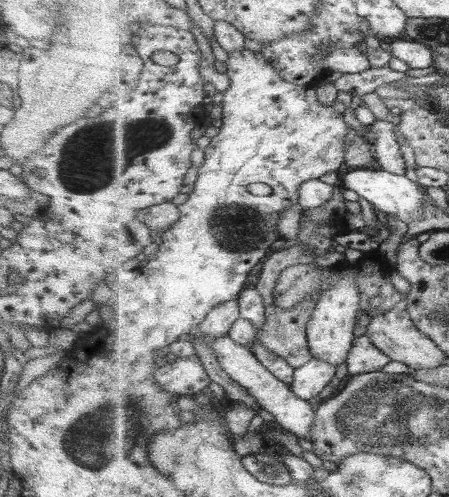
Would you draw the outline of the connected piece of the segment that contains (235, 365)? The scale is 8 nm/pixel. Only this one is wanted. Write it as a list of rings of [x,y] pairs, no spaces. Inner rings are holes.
[[[231,336],[214,338],[210,340],[208,345],[215,351],[216,357],[227,374],[233,380],[241,383],[251,393],[251,396],[259,401],[263,409],[274,414],[275,421],[285,431],[291,432],[297,438],[310,440],[316,417],[316,409],[313,408],[312,401],[299,398],[289,383],[279,380],[267,367],[261,364],[261,361],[251,352],[250,348],[238,344]]]

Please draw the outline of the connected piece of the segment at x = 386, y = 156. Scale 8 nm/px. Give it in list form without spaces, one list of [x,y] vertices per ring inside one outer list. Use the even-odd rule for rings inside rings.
[[[385,120],[375,121],[369,128],[375,134],[373,143],[376,165],[391,174],[406,174],[406,160],[397,137],[398,126]]]

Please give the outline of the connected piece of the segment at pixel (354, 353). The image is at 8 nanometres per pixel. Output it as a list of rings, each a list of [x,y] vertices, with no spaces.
[[[361,335],[354,340],[346,360],[347,370],[351,375],[360,375],[368,372],[377,372],[385,368],[392,358],[389,358],[367,335]]]

